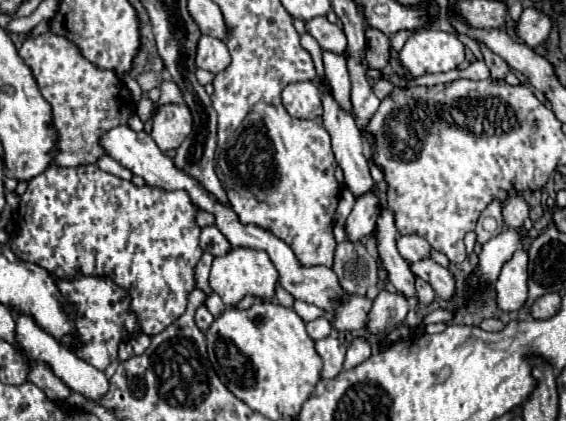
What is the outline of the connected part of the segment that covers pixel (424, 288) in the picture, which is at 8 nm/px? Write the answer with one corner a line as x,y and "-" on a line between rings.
416,278
416,294
418,294
420,304
430,304
434,300
432,286
428,282
424,282
422,278

